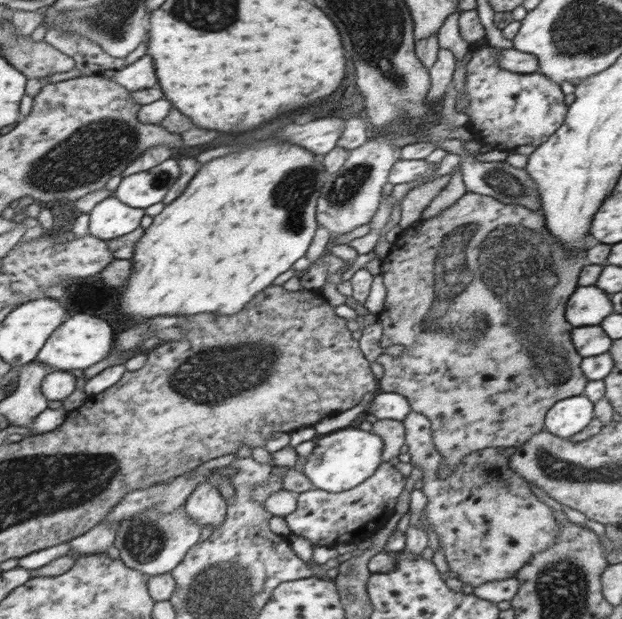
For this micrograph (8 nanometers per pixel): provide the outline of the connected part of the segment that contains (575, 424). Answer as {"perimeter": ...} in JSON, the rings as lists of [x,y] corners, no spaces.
{"perimeter":[[[586,395],[564,398],[555,403],[543,418],[543,429],[558,438],[570,439],[592,421],[592,402]]]}

